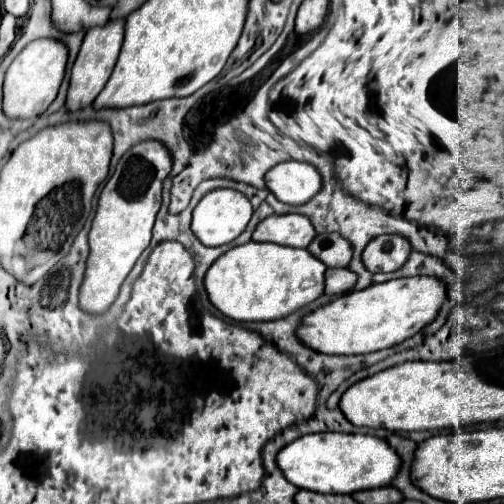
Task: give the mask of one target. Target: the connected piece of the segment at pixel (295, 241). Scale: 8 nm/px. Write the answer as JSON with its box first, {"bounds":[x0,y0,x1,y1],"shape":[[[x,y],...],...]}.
{"bounds":[253,214,315,248],"shape":[[[273,214],[265,218],[253,232],[255,242],[273,242],[293,248],[307,248],[315,238],[311,220],[303,214]]]}

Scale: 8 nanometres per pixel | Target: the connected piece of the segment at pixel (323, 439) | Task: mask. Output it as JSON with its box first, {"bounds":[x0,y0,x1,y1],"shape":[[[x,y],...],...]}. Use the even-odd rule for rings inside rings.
{"bounds":[277,432,401,494],"shape":[[[321,432],[293,440],[277,454],[277,464],[285,478],[297,488],[323,492],[323,494],[353,494],[359,490],[389,486],[401,470],[401,456],[397,450],[379,436],[371,434],[341,434]],[[327,486],[327,488],[313,488]]]}

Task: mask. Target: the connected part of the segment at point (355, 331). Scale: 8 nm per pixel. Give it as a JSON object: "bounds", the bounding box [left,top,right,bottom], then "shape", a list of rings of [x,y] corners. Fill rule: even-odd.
{"bounds":[297,276,447,354],"shape":[[[409,276],[365,290],[353,290],[333,302],[307,314],[297,330],[297,336],[309,348],[325,354],[369,354],[375,350],[391,348],[415,336],[429,326],[441,306],[447,302],[447,284],[437,276]]]}

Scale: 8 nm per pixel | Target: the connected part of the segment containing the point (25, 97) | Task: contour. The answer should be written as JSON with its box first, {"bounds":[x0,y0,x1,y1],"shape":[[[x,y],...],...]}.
{"bounds":[3,38,69,118],"shape":[[[37,38],[29,42],[11,62],[3,84],[3,110],[11,118],[33,118],[43,114],[55,100],[65,76],[69,48],[57,38]]]}

